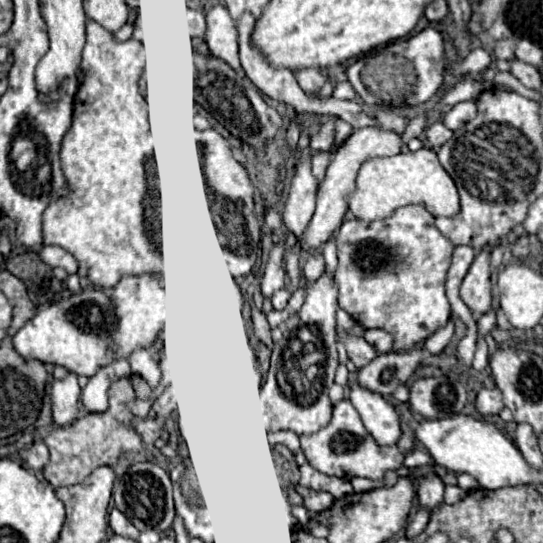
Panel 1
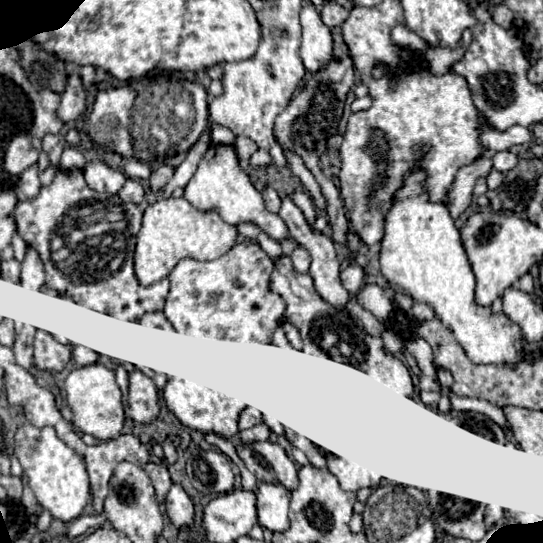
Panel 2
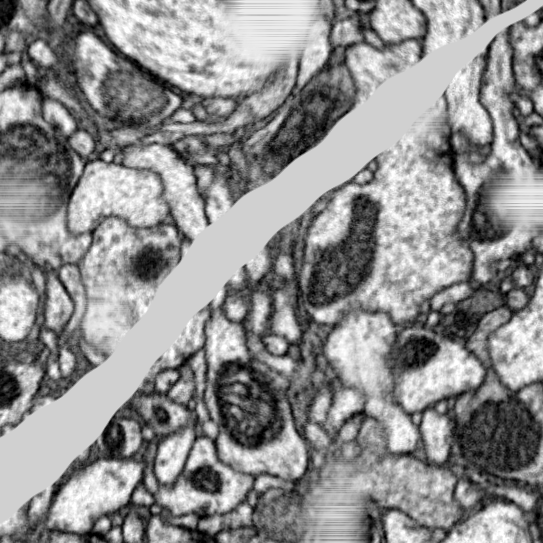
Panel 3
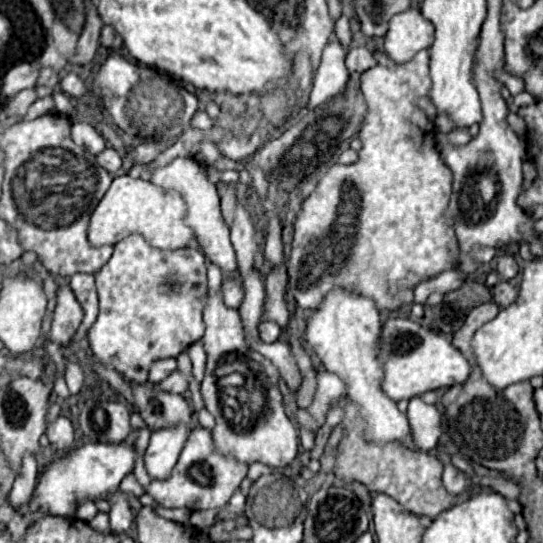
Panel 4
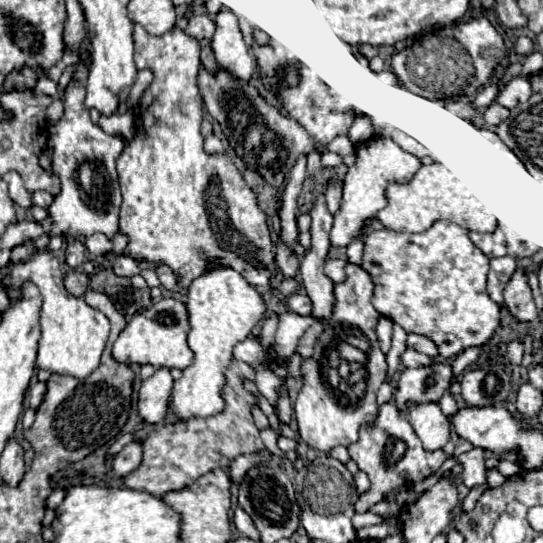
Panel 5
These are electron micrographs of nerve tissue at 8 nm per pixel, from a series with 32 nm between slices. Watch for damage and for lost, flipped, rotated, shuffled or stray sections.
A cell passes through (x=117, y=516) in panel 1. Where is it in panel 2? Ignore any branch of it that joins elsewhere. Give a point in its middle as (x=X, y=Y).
(x=493, y=512)

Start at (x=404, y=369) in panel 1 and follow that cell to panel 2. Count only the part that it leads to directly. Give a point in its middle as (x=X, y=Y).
(x=266, y=462)

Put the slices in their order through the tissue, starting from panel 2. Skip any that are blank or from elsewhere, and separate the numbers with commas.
2, 5, 4, 3, 1

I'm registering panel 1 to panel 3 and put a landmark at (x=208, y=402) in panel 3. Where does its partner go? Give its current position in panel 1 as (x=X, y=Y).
(x=335, y=364)

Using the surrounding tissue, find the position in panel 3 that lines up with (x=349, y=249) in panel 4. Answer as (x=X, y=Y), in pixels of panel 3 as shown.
(x=364, y=264)

